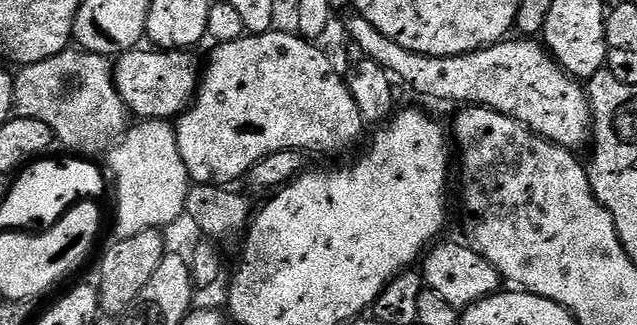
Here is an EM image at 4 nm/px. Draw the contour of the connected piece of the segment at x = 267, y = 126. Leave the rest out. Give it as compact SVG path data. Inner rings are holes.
M269 31L259 35L245 35L238 41L226 41L215 46L213 51L212 66L207 66L206 74L203 76L195 101L180 114L176 125L176 138L178 147L184 162L188 167L188 176L196 183L236 183L239 177L248 177L251 174L254 163L266 159L266 155L274 155L274 151L286 151L287 149L344 149L352 145L360 137L360 132L366 129L363 117L360 114L358 103L352 98L349 82L336 74L332 61L319 48L319 44L313 43L295 32L276 33Z

